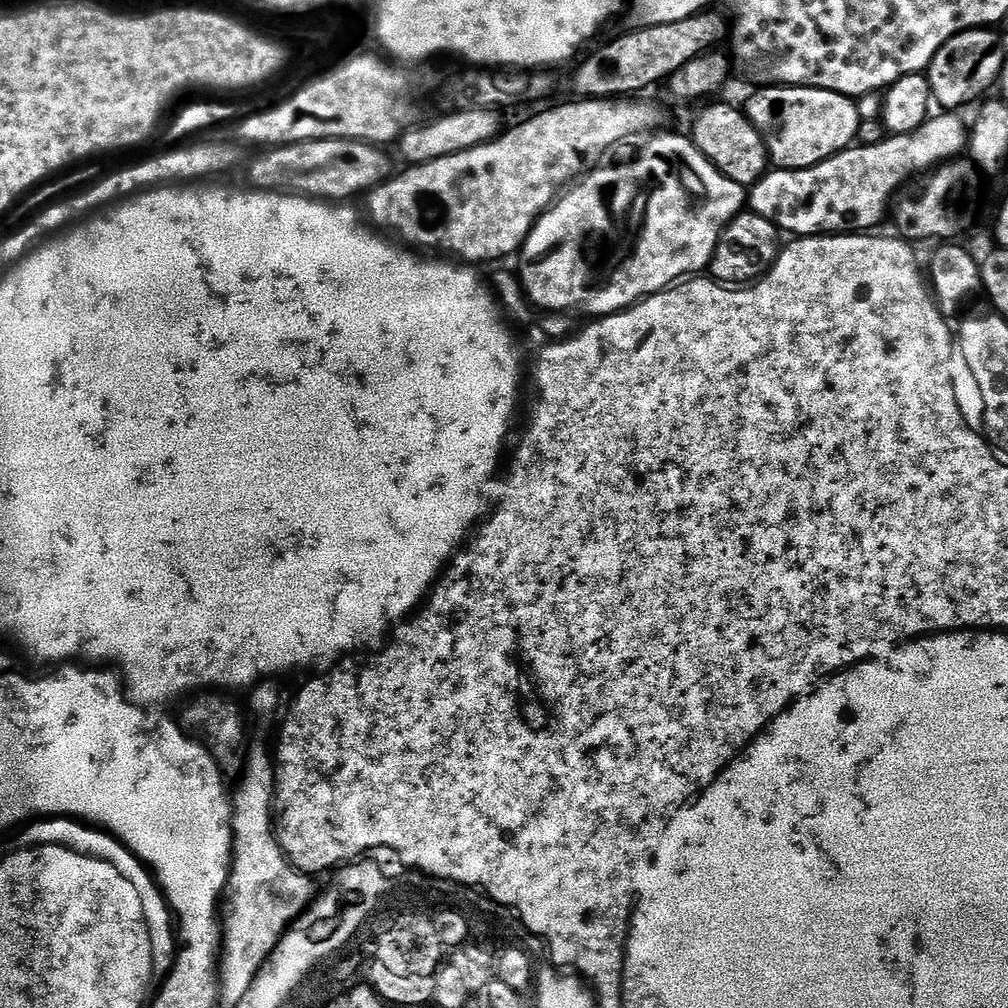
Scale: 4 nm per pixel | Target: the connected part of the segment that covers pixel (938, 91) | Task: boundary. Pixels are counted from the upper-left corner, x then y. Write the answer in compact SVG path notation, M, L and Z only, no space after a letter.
M987 27L971 28L969 32L960 32L950 42L946 42L932 59L926 69L928 85L932 87L932 98L944 110L960 110L963 104L976 100L992 83L998 80L1000 60L992 51L996 48L995 31Z

